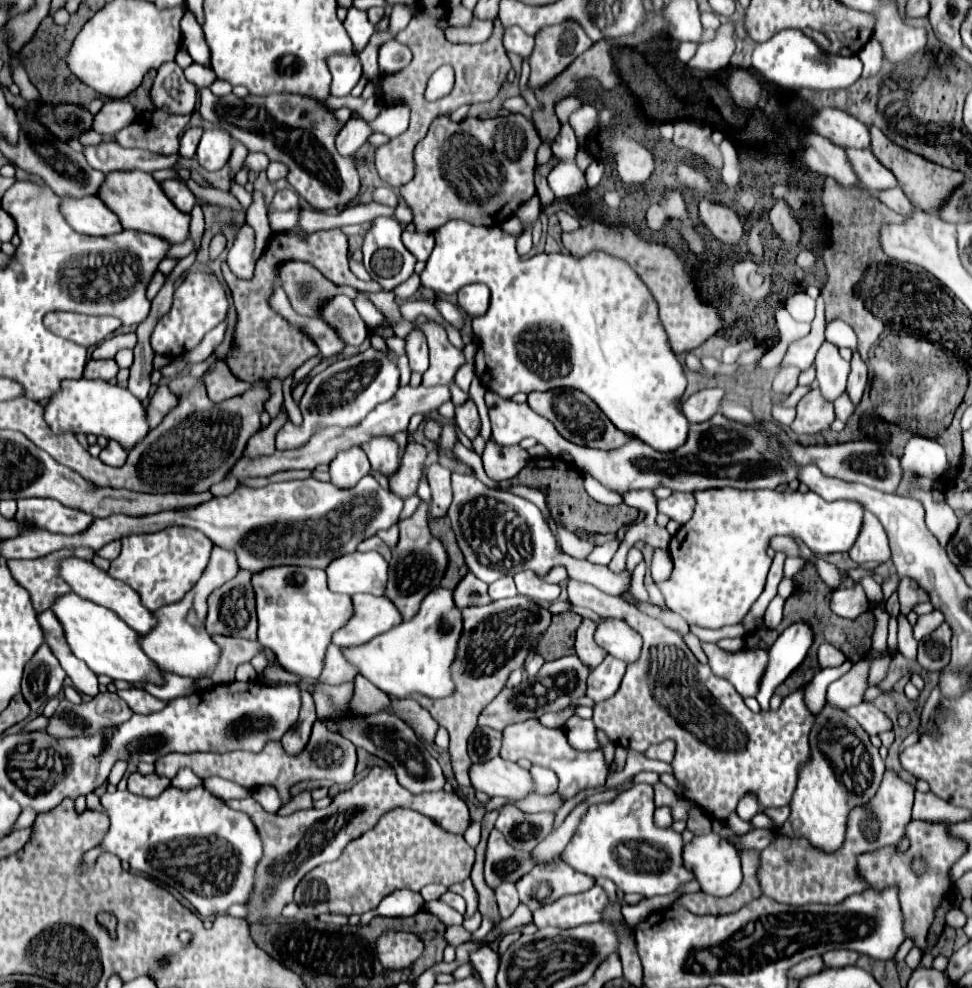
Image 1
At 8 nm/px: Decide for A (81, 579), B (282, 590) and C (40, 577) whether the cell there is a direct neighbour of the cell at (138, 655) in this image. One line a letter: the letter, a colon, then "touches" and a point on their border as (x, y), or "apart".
A: touches (106, 608)
B: apart
C: touches (57, 597)

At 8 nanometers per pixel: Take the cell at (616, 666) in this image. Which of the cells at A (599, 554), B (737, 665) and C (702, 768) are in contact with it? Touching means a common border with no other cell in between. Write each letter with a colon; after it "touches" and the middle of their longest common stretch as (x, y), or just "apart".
A: apart
B: apart
C: touches (617, 689)

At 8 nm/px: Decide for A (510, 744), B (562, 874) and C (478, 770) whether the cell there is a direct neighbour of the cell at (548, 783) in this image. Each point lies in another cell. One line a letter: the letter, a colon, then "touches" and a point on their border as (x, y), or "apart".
A: touches (552, 771)
B: apart
C: touches (531, 780)

